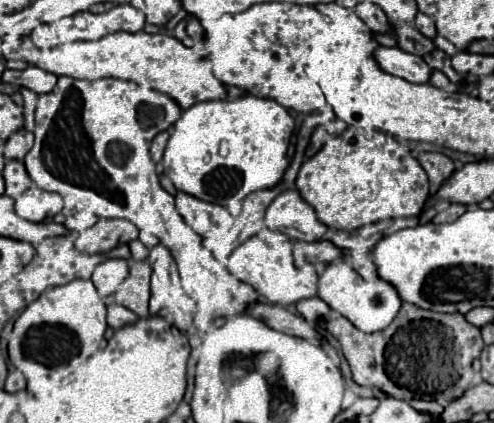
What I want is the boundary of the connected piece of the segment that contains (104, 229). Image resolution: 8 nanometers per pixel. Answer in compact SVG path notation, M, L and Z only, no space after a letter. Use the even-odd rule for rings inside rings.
M99 220L93 228L83 230L79 238L73 240L75 248L85 254L97 254L97 252L109 252L115 246L129 244L137 240L139 230L129 220Z

